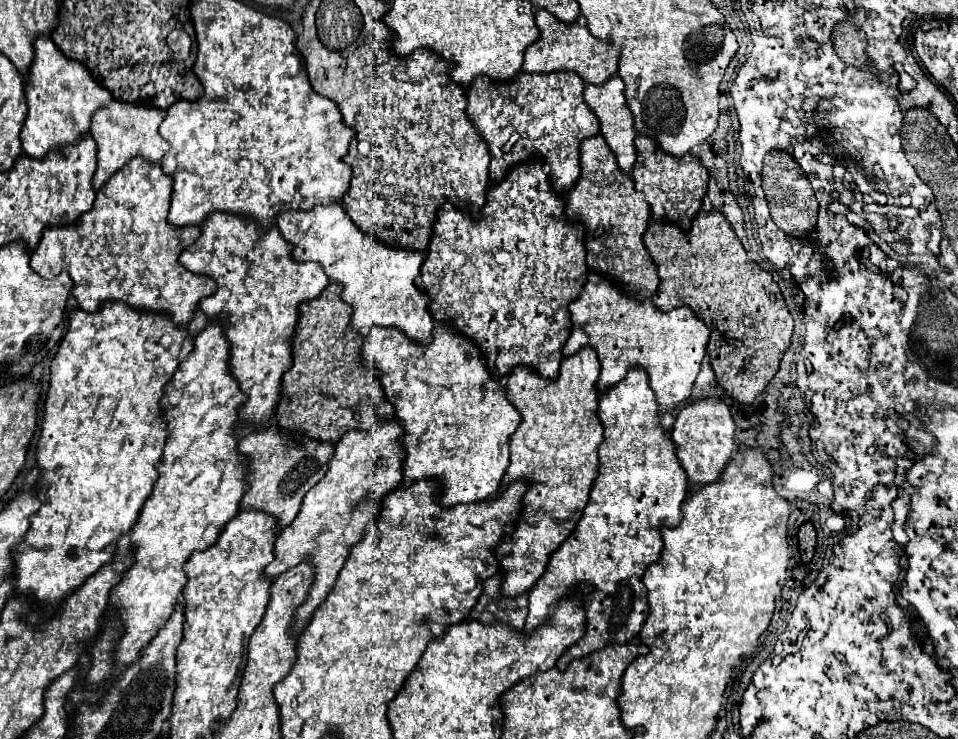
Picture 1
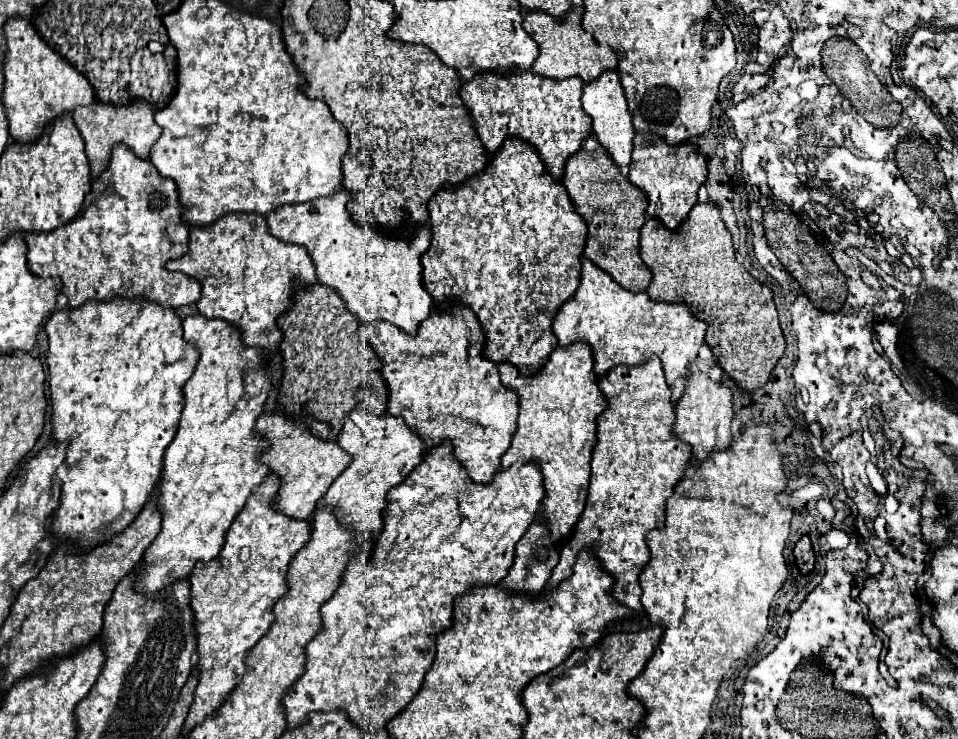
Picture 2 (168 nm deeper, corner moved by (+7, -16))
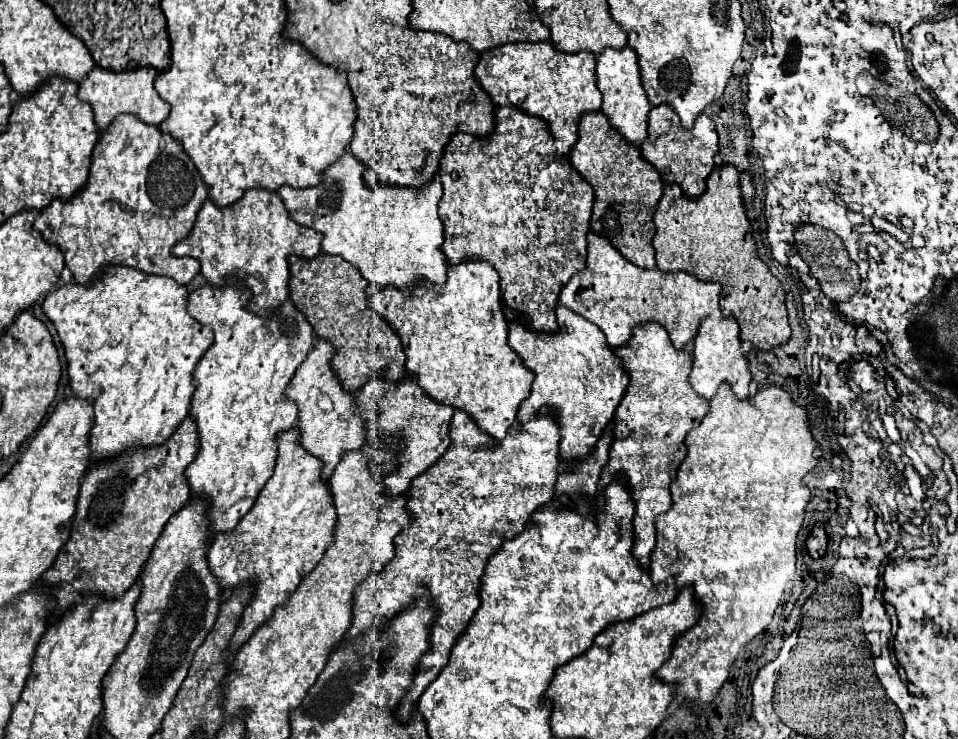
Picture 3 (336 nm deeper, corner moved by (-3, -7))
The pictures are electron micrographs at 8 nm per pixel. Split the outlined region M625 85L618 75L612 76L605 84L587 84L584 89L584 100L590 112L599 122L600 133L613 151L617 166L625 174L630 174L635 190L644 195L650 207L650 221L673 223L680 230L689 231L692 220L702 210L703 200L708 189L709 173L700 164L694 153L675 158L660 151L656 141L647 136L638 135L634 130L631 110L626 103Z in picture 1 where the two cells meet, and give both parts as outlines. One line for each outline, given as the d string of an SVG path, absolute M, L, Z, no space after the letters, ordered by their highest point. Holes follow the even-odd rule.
M615 75L610 80L607 80L605 84L597 86L587 84L583 94L587 107L590 108L590 112L595 114L596 120L599 122L600 133L603 135L603 139L606 140L608 147L613 151L617 166L625 174L631 174L637 157L634 141L638 134L634 130L633 115L627 106L624 89L623 80L618 75Z
M642 135L636 136L634 144L637 157L630 175L635 190L641 192L649 204L650 221L673 223L680 230L691 230L692 220L702 210L701 200L708 189L709 173L693 152L675 158L660 151L655 140Z

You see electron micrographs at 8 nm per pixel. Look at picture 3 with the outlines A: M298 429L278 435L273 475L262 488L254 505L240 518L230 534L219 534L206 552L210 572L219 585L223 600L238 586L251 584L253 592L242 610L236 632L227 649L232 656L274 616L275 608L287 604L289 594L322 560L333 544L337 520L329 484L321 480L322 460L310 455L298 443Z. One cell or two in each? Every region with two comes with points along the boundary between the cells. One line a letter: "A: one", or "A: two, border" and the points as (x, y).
A: one

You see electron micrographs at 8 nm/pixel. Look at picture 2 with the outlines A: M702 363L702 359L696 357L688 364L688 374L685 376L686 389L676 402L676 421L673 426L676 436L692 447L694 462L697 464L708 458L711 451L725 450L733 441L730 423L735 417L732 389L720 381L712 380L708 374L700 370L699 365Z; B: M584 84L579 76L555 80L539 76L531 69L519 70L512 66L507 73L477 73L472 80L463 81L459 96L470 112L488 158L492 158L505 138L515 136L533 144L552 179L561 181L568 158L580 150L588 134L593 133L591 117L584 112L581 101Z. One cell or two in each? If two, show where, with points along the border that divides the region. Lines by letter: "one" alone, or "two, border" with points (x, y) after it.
A: one
B: one

